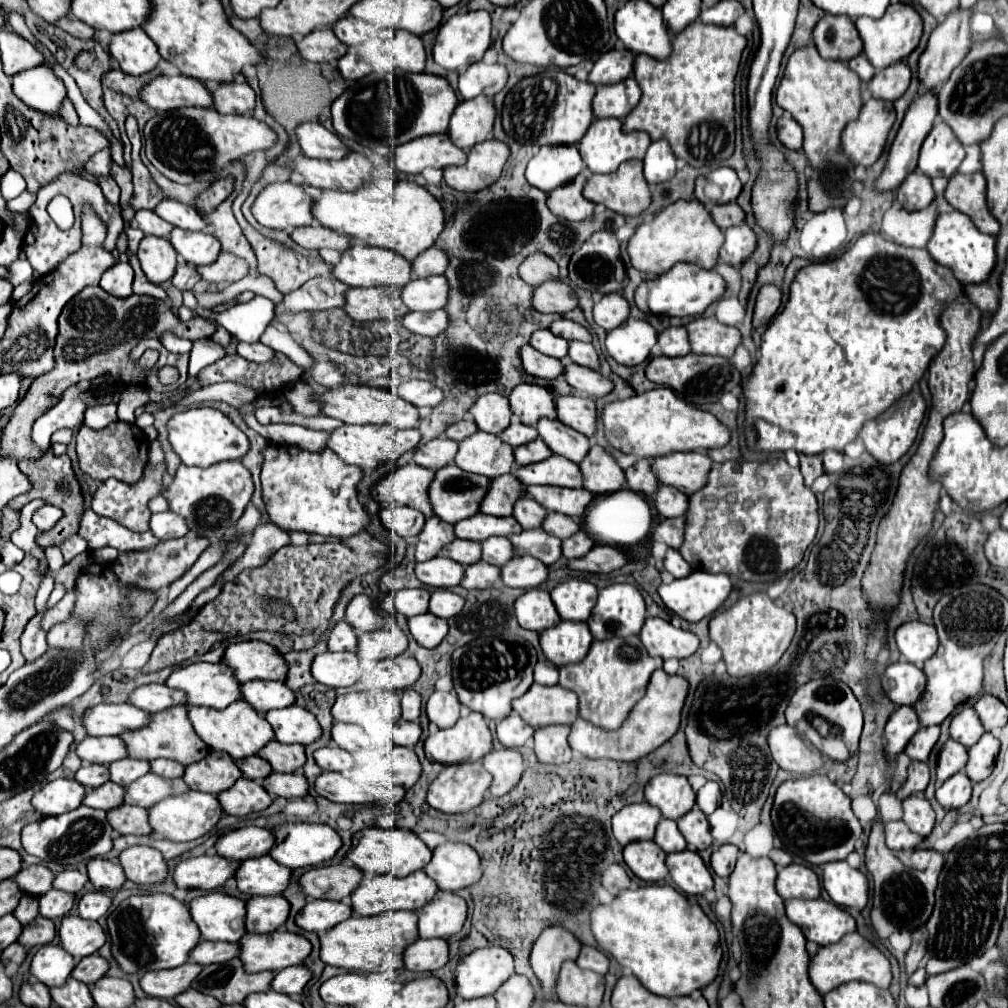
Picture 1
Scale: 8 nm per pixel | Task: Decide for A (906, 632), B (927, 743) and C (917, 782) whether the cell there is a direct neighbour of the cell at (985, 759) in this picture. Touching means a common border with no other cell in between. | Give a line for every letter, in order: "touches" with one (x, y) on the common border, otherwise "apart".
A: apart
B: apart
C: apart

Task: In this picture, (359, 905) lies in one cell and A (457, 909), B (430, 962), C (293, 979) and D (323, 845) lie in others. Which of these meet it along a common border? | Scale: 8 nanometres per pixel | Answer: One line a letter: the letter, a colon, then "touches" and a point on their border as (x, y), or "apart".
A: touches (427, 901)
B: apart
C: apart
D: apart

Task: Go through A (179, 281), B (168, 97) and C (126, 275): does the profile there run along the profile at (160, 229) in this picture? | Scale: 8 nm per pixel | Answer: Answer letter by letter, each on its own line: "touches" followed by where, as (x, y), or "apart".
A: apart
B: apart
C: apart

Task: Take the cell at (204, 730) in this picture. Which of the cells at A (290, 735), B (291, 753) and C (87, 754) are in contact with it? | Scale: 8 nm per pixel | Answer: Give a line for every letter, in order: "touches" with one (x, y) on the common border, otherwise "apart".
A: touches (270, 725)
B: touches (264, 745)
C: apart

